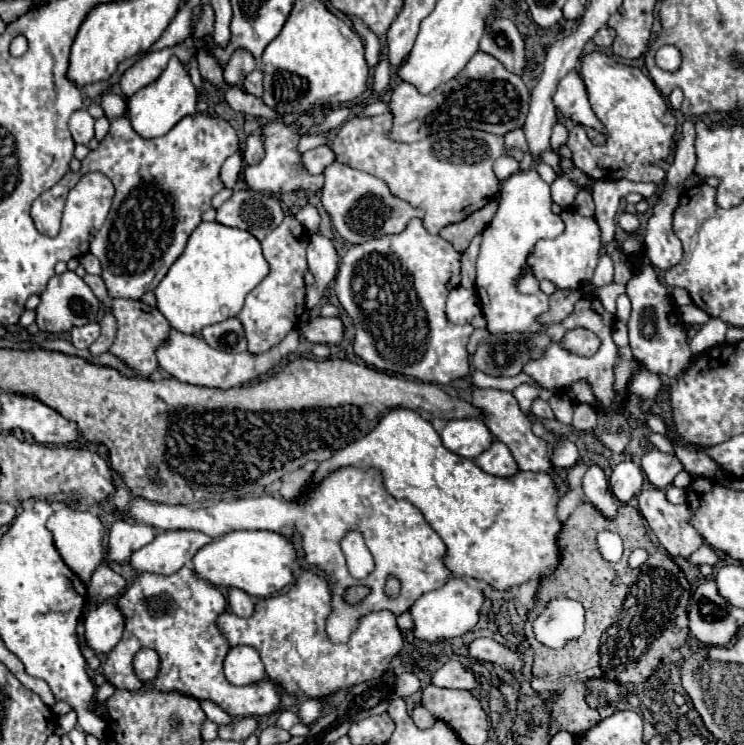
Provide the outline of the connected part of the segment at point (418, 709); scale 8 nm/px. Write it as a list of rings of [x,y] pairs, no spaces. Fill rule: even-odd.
[[[421,702],[415,704],[411,718],[413,718],[415,726],[419,726],[419,728],[431,728],[431,726],[435,724],[435,716],[433,716]]]

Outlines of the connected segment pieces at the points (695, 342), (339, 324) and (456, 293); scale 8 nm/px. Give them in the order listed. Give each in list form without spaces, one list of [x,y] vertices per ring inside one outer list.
[[[711,318],[707,324],[701,326],[701,330],[691,338],[689,346],[693,354],[701,354],[707,352],[709,348],[723,344],[725,342],[725,332],[727,332],[727,324],[723,320]]]
[[[339,316],[331,318],[313,318],[303,326],[303,336],[313,344],[339,346],[345,338],[345,326]]]
[[[463,286],[453,288],[447,298],[447,318],[453,324],[469,324],[477,314],[481,314],[481,306],[475,290],[467,290]]]

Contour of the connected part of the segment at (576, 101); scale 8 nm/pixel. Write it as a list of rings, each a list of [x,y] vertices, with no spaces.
[[[579,70],[569,72],[559,82],[557,92],[553,96],[553,104],[555,104],[555,108],[561,116],[571,118],[577,124],[589,126],[589,128],[597,130],[599,134],[605,134],[605,126],[601,124],[601,120],[597,120],[597,116],[593,114],[593,110],[589,106],[587,88],[583,84],[583,78],[581,78]]]

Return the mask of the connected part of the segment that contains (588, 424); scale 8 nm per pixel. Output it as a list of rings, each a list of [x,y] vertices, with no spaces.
[[[573,402],[573,426],[583,432],[591,432],[597,424],[597,412],[581,402]]]

